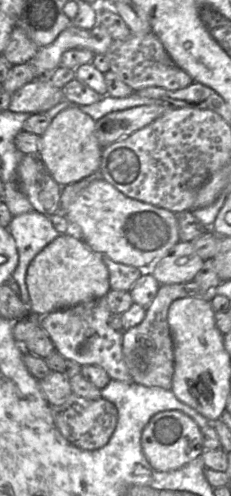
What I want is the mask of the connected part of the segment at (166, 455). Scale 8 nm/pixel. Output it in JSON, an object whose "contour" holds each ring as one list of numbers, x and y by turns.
{"contour":[[178,410,161,411,151,417,141,434,141,448,150,466,158,472,179,469,199,458,204,451,201,428]]}

